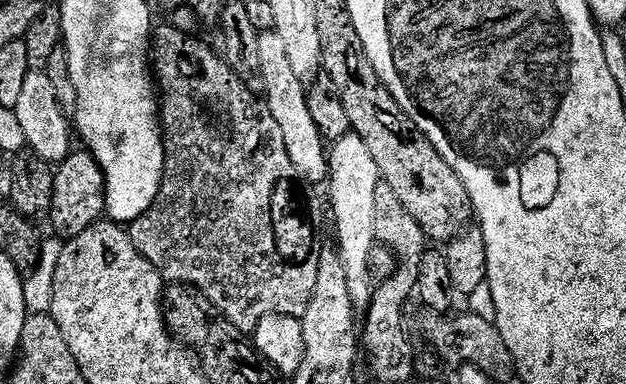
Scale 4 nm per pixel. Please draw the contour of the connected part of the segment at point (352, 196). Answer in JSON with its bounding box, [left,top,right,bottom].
[329,132,381,311]

